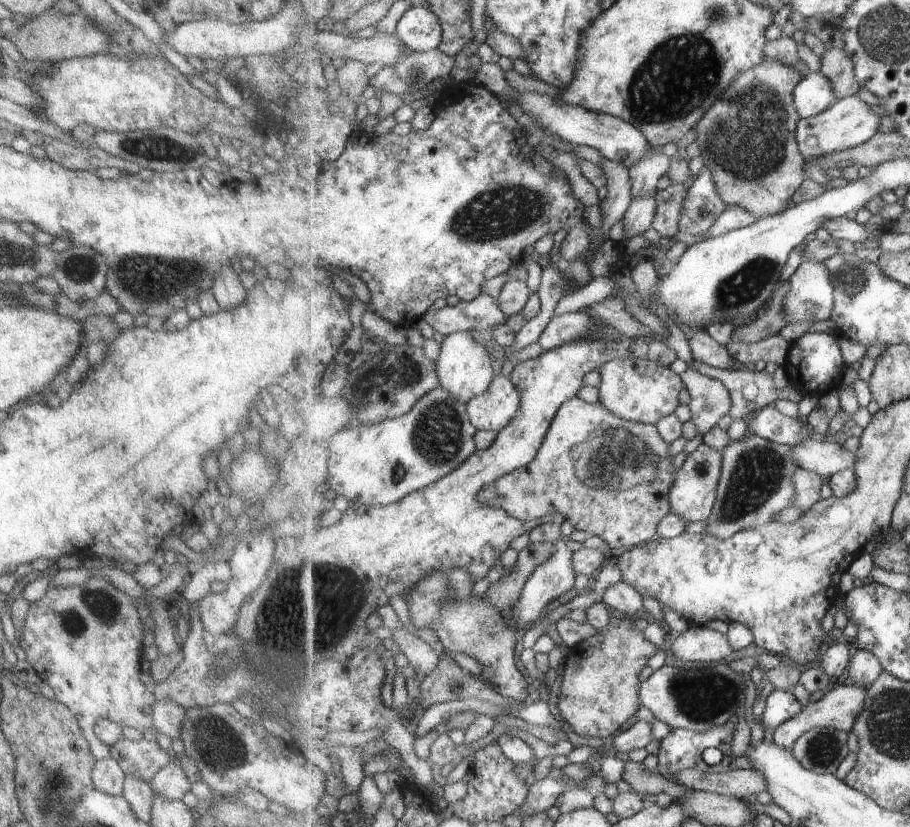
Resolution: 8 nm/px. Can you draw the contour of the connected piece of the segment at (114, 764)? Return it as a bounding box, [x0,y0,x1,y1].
[90,757,124,797]

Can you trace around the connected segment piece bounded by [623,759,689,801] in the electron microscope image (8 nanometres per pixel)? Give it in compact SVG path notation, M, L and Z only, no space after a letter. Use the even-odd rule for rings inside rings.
M626 759L625 762L623 781L641 798L643 796L651 797L658 793L666 793L674 801L689 790L681 784L666 780L658 773L650 772L643 765L638 766L637 763L629 759Z

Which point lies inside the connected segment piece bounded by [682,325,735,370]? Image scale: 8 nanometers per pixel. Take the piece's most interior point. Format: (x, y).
(704, 348)

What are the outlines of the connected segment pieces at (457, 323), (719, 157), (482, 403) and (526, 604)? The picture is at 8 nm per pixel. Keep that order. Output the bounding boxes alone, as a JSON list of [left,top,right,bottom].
[[421,294,508,336],[695,55,806,218],[467,374,522,432],[512,542,575,629]]

